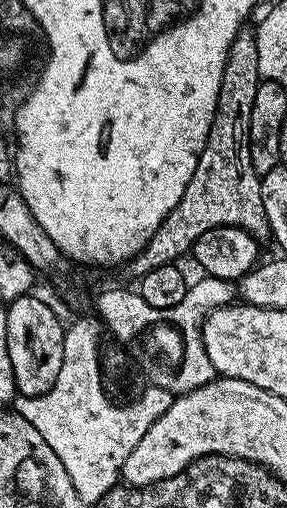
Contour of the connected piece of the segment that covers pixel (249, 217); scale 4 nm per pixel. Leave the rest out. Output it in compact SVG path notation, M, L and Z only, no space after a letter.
M242 31L234 43L230 43L216 114L212 116L212 126L200 152L198 165L194 167L194 175L190 175L190 183L186 183L186 191L182 191L182 199L178 199L174 211L170 211L160 226L152 230L152 238L146 247L127 262L126 269L133 273L133 278L139 279L146 275L146 271L154 271L154 267L179 262L179 257L187 249L189 252L201 235L223 225L237 225L257 239L269 236L266 207L262 207L261 174L256 173L250 163L248 146L250 111L261 80L255 32Z

